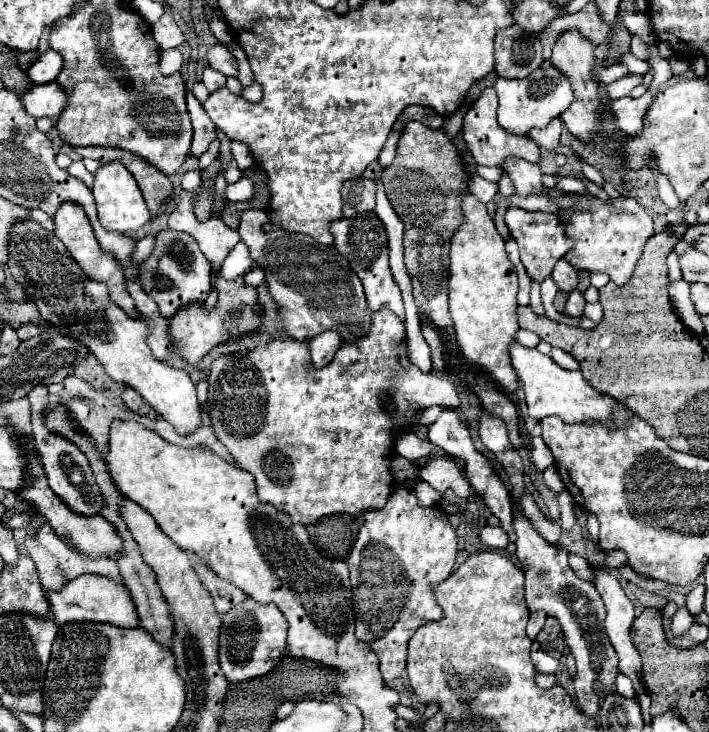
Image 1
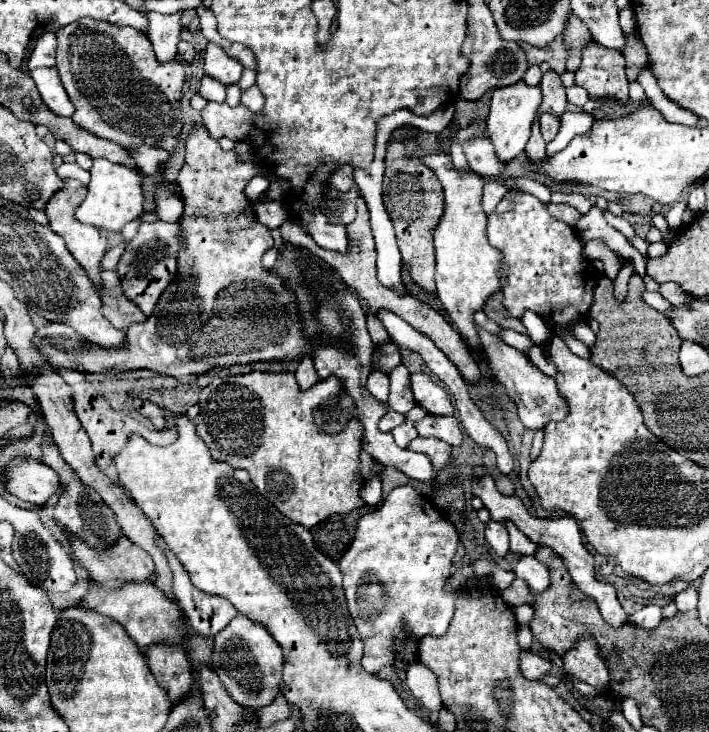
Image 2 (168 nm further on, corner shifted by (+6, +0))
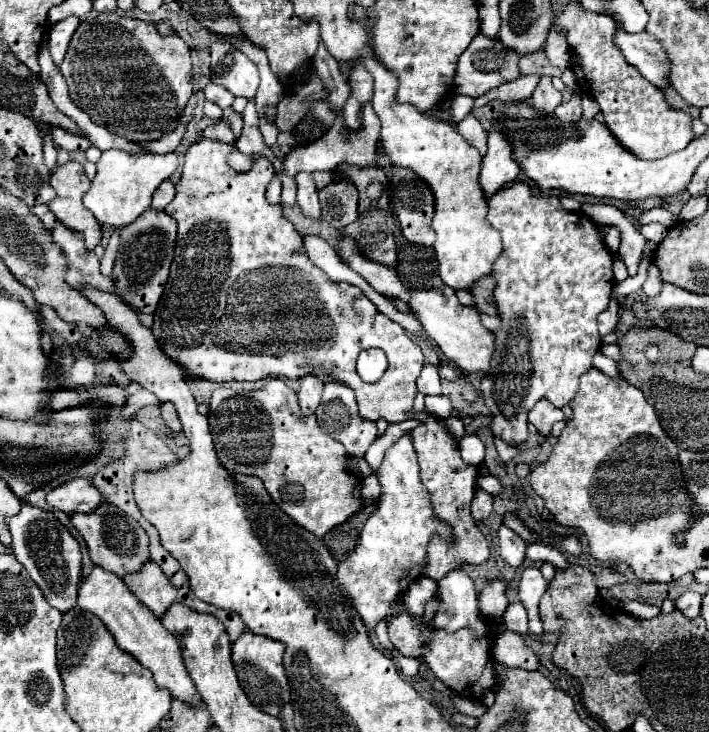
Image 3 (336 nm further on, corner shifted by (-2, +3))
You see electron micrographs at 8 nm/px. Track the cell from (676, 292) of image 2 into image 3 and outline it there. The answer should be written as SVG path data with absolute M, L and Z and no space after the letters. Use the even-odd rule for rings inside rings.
M651 264L651 268L649 268L649 278L647 278L645 284L643 284L643 294L649 296L649 298L655 298L655 296L661 292L661 286L663 286L663 280L661 280L655 264Z

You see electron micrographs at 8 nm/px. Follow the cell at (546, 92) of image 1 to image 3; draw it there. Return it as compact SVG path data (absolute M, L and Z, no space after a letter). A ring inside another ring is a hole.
M497 122L489 130L489 150L483 156L481 166L481 186L487 196L493 196L497 190L503 188L503 184L513 182L519 174L517 160L513 158L513 144L505 136L505 128L501 122Z

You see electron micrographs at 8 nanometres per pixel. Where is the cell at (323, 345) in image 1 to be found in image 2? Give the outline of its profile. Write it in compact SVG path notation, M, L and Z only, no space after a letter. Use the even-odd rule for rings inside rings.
M305 357L305 359L299 361L299 369L295 371L295 379L297 379L297 385L301 389L309 389L317 383L317 371L315 371L313 359Z

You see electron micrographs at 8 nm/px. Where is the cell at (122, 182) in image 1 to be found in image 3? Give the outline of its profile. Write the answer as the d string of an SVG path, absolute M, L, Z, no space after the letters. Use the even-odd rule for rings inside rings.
M105 150L97 162L97 174L91 182L91 188L83 196L83 204L87 210L93 212L93 216L113 228L123 228L131 222L135 222L149 206L151 206L151 196L157 190L157 186L165 180L171 178L173 172L179 166L177 154L127 154L123 150Z

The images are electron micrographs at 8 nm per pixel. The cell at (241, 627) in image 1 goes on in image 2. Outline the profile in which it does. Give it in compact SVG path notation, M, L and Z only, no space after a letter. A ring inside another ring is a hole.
M237 615L221 633L215 635L211 663L227 693L243 707L261 709L269 705L279 693L283 669L281 647L263 625L245 619L245 615Z

